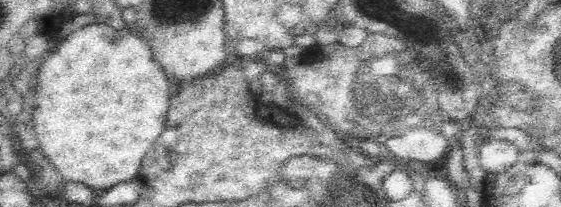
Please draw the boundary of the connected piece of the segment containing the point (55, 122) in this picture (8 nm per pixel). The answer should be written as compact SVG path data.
M95 22L83 27L79 26L75 31L69 31L64 39L59 39L57 50L49 52L40 61L40 67L35 75L33 125L39 148L49 161L47 165L51 168L52 174L56 174L57 178L64 180L64 182L82 182L88 188L101 188L101 190L107 190L119 182L127 182L139 174L141 160L143 160L145 152L153 146L153 142L161 136L161 132L165 128L165 114L167 114L169 98L171 98L169 80L167 80L165 72L159 68L159 64L153 60L150 44L127 30L117 30L105 24Z

